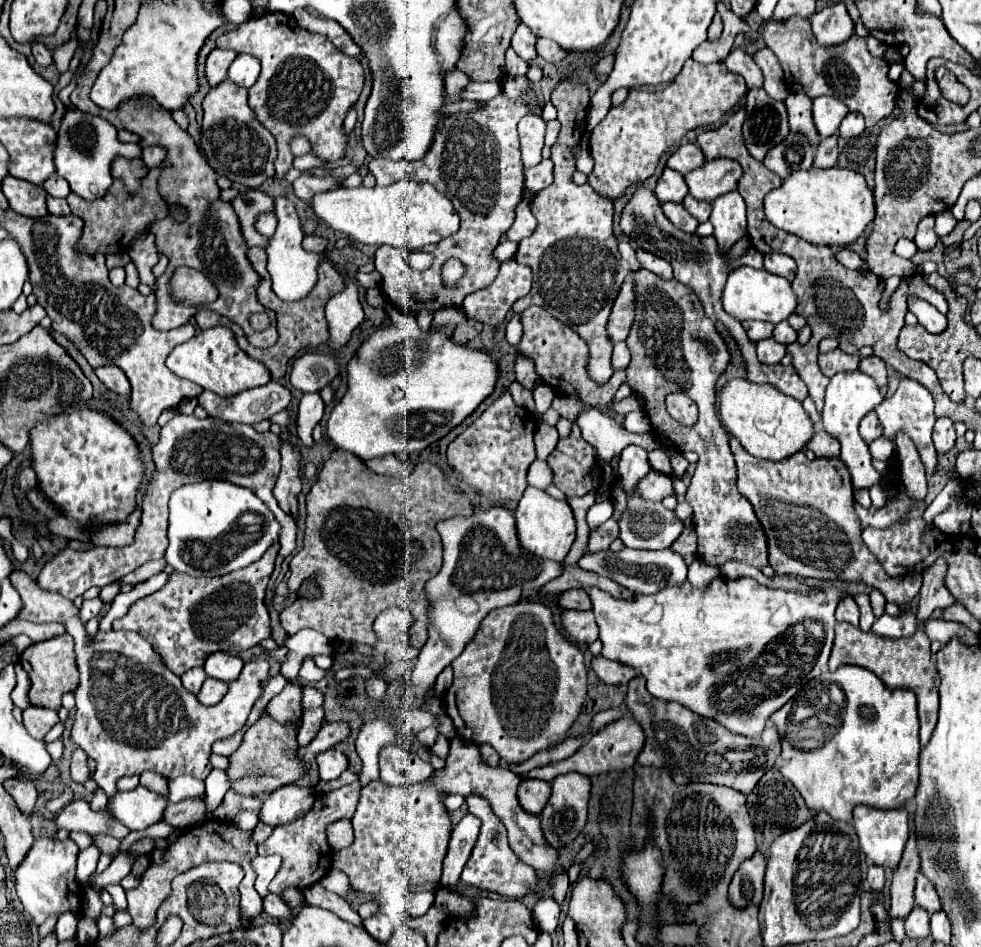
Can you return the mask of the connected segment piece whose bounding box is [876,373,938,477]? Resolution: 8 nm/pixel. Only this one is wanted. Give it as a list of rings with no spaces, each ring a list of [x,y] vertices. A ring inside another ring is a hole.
[[[890,373],[890,377],[898,377],[898,389],[896,393],[890,397],[890,399],[884,399],[878,407],[876,407],[876,413],[878,413],[878,419],[880,423],[884,425],[884,437],[892,439],[896,435],[898,429],[906,431],[912,441],[916,443],[918,447],[918,453],[922,457],[922,463],[926,467],[926,475],[930,477],[934,473],[934,467],[936,467],[936,449],[934,449],[934,443],[932,443],[932,427],[934,427],[934,399],[930,395],[930,391],[926,387],[922,387],[918,381],[914,379],[908,379],[908,377],[900,377],[898,373]]]

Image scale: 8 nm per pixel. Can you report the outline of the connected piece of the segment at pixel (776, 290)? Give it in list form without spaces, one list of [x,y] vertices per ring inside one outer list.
[[[738,267],[728,275],[722,303],[724,303],[726,313],[738,321],[760,319],[760,321],[770,321],[774,325],[788,319],[796,311],[796,305],[798,305],[788,279],[780,275],[772,275],[766,269],[752,269],[752,267]]]

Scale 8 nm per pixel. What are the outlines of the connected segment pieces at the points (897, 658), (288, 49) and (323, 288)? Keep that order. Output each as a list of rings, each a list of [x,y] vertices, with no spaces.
[[[838,623],[836,625],[836,639],[834,649],[830,655],[830,671],[836,671],[840,665],[858,665],[868,671],[872,671],[878,679],[882,679],[890,689],[906,687],[912,689],[918,697],[918,717],[920,717],[920,743],[928,745],[936,719],[938,719],[940,679],[936,663],[930,653],[930,639],[924,633],[924,623],[920,623],[920,629],[912,637],[902,639],[886,639],[872,631],[864,633],[862,629],[850,625],[850,623]]]
[[[284,13],[252,17],[240,27],[222,33],[216,45],[220,49],[234,49],[236,53],[254,53],[262,63],[260,79],[248,89],[248,103],[256,111],[258,121],[276,137],[276,179],[292,169],[294,157],[288,143],[296,135],[312,139],[312,149],[324,163],[344,157],[348,145],[344,117],[348,107],[358,101],[364,85],[364,67],[356,57],[340,53],[328,37],[298,27],[294,17]]]
[[[250,247],[248,249],[248,259],[252,263],[252,267],[256,269],[256,273],[260,275],[260,283],[258,283],[258,289],[256,289],[256,297],[258,301],[276,313],[276,329],[278,329],[278,341],[268,347],[268,349],[258,349],[258,347],[240,347],[242,351],[246,351],[252,359],[256,361],[262,361],[274,379],[282,379],[286,375],[286,365],[288,361],[302,349],[316,349],[316,347],[322,347],[326,345],[328,341],[328,323],[326,323],[326,317],[324,317],[324,305],[328,303],[328,299],[340,291],[344,291],[344,277],[338,273],[338,269],[328,263],[328,261],[322,261],[320,263],[320,269],[318,269],[318,281],[314,285],[314,289],[300,301],[294,301],[294,303],[286,303],[286,301],[280,301],[274,291],[272,291],[272,285],[270,285],[270,273],[266,271],[266,251],[262,247]]]

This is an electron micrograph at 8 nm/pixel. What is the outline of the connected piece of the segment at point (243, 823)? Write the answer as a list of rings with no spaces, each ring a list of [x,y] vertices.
[[[244,811],[244,813],[240,813],[240,815],[236,815],[234,819],[232,819],[232,823],[236,825],[236,827],[240,827],[240,829],[244,829],[244,831],[248,831],[248,829],[254,829],[256,825],[258,825],[258,815],[254,813],[254,811]]]

